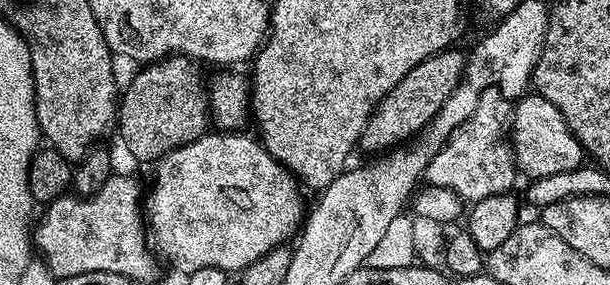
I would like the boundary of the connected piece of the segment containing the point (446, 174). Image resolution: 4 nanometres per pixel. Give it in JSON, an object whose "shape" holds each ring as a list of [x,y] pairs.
{"shape":[[[496,86],[485,89],[470,117],[455,127],[447,142],[426,166],[424,182],[432,187],[451,188],[468,203],[512,190],[515,175],[519,173],[514,148],[506,139],[512,114],[512,100],[505,98]]]}

